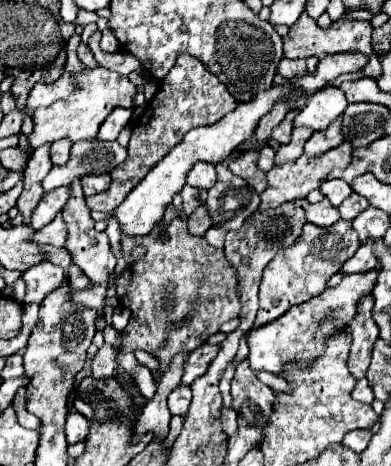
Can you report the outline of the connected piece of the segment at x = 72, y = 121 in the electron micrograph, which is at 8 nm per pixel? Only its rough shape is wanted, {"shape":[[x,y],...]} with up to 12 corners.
{"shape":[[85,66],[77,90],[33,114],[33,148],[93,140],[137,88],[115,70]]}

